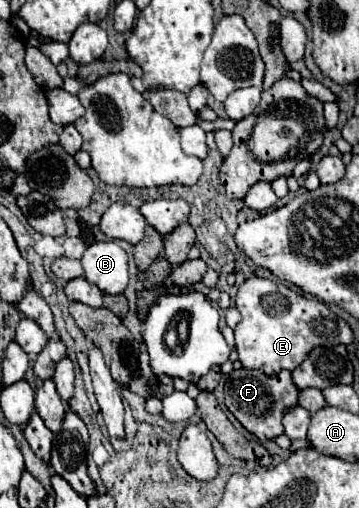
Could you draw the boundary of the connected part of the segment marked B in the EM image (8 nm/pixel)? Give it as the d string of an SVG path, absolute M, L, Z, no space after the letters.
M113 240L87 246L81 266L85 280L95 284L103 294L121 294L127 286L127 252Z

